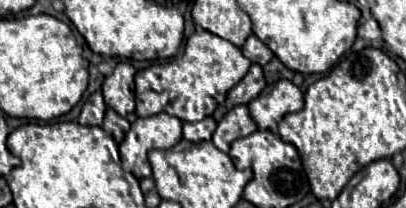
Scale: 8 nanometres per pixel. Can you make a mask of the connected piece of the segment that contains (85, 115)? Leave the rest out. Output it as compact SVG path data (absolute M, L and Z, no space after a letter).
M95 92L83 105L78 123L85 126L101 126L107 106L101 92Z

